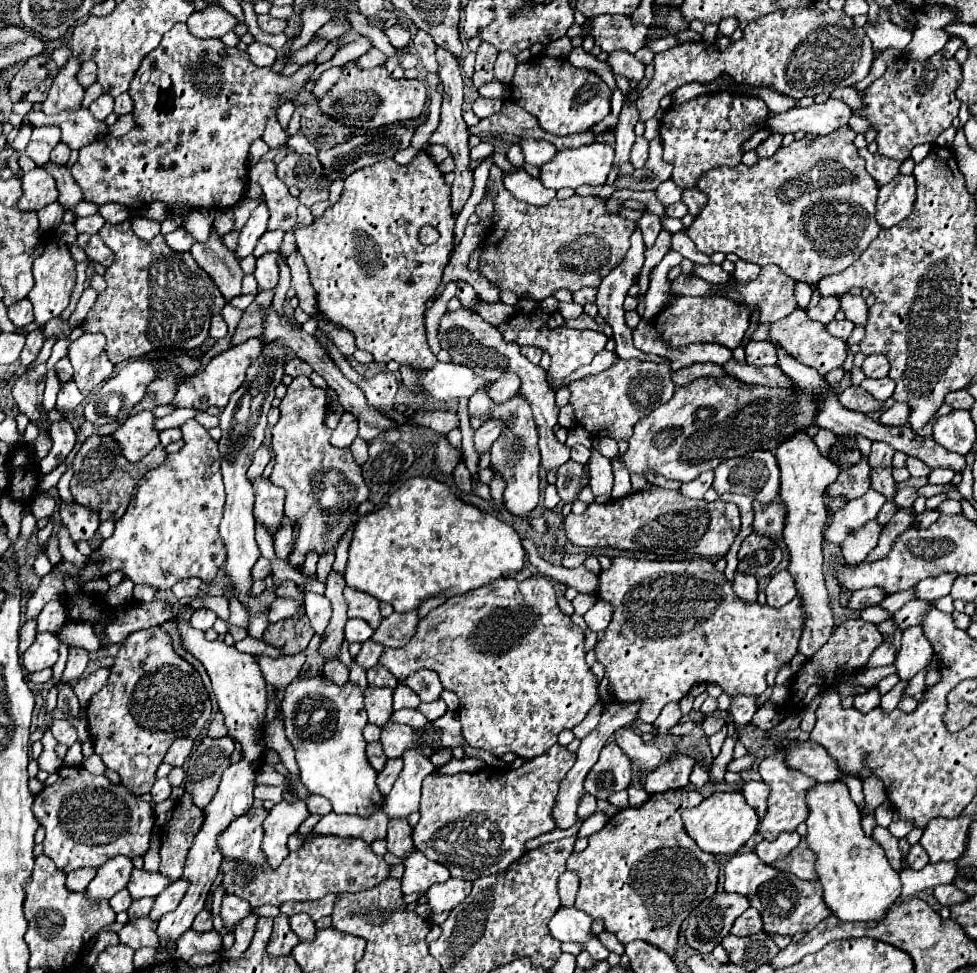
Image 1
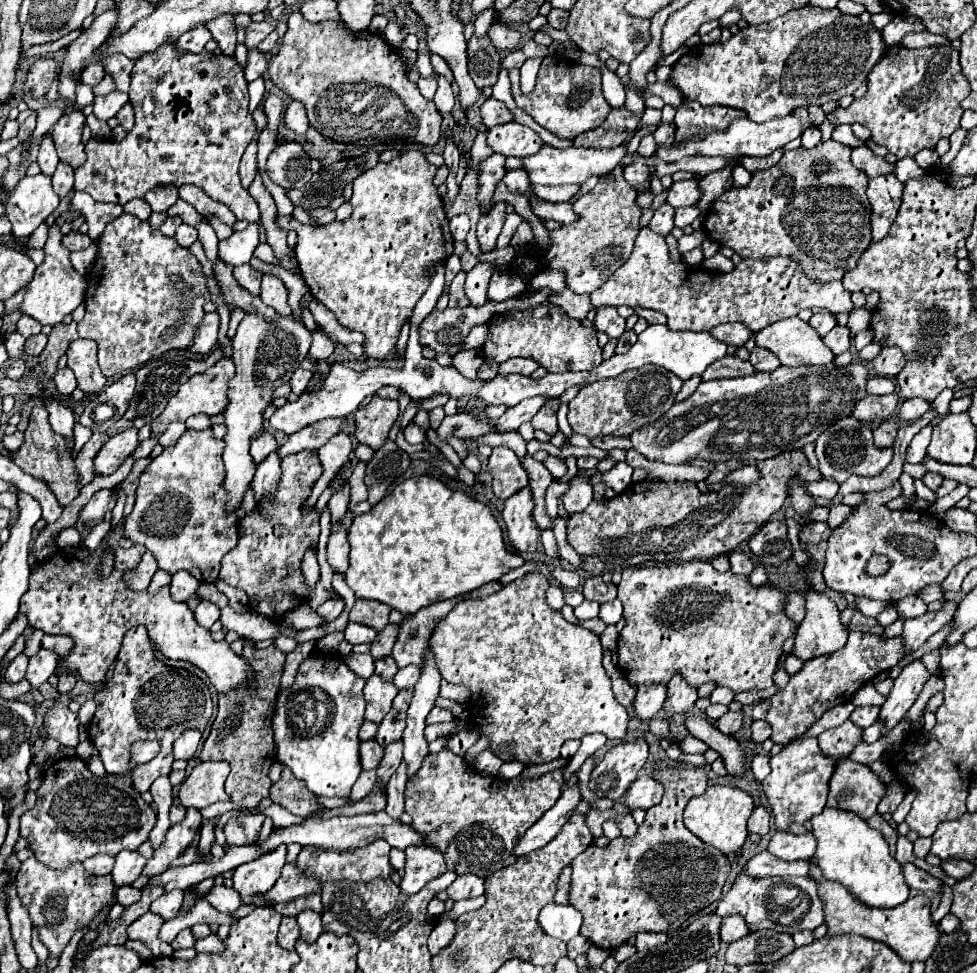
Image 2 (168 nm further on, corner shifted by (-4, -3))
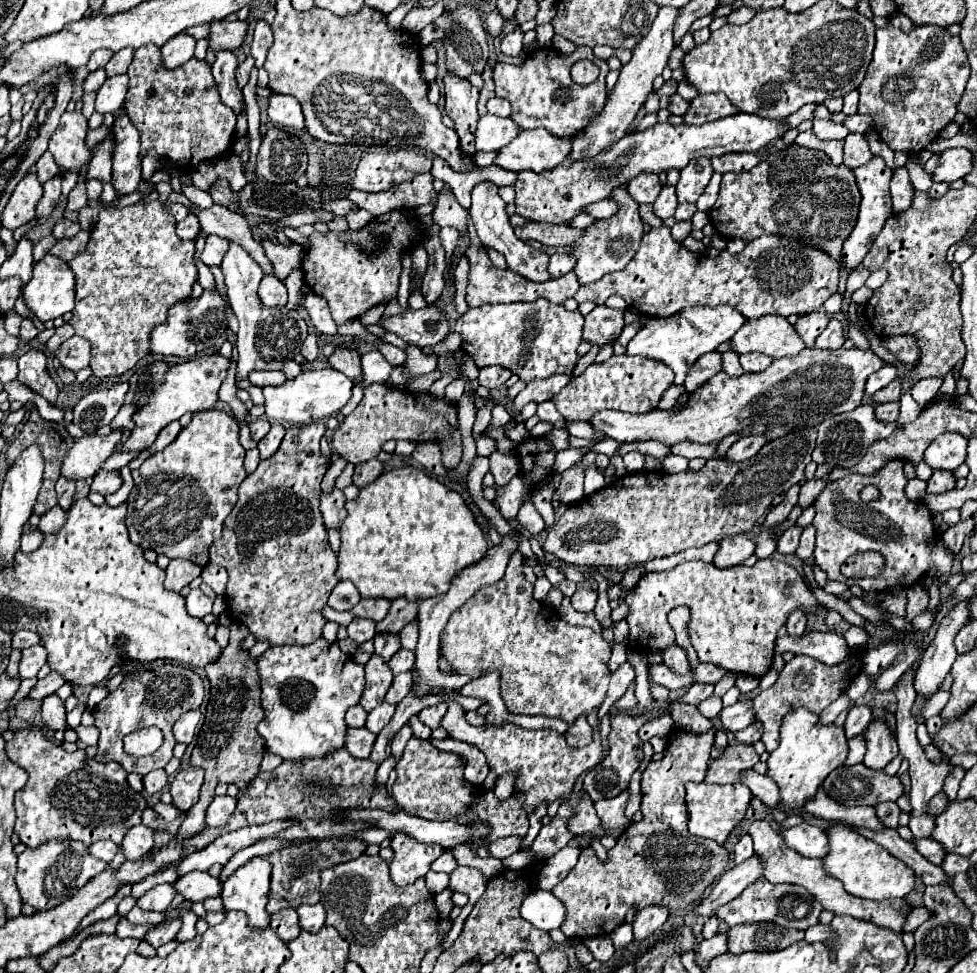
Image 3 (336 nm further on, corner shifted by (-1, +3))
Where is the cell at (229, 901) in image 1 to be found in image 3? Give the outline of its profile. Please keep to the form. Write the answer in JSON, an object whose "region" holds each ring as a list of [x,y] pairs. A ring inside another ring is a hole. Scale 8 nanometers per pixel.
{"region":[[[189,872],[187,876],[177,878],[173,886],[185,900],[191,900],[191,902],[203,902],[205,898],[221,896],[219,880],[209,876],[207,872]]]}

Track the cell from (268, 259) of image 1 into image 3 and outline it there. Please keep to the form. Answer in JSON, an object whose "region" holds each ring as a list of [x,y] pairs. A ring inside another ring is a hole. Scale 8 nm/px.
{"region":[[[263,276],[259,286],[259,298],[265,306],[285,306],[287,304],[287,288],[275,276]]]}

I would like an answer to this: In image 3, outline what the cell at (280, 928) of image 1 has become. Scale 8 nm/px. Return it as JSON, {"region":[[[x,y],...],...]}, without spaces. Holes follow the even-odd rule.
{"region":[[[285,908],[285,910],[275,912],[271,916],[271,928],[283,942],[291,942],[301,932],[297,912],[293,908]]]}

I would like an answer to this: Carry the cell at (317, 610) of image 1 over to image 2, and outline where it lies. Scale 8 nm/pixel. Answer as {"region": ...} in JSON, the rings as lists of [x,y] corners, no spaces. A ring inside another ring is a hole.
{"region":[[[328,600],[328,602],[324,602],[322,606],[318,606],[318,610],[316,610],[316,614],[318,616],[322,616],[322,626],[328,626],[328,624],[332,624],[338,616],[340,616],[340,612],[344,610],[344,602],[342,600]]]}

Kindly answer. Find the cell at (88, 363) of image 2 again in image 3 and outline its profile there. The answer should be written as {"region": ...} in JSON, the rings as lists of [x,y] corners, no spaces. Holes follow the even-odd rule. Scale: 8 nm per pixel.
{"region":[[[73,336],[57,348],[55,358],[61,362],[61,366],[79,372],[81,368],[89,366],[89,350],[91,348],[87,340],[83,340],[81,336]]]}

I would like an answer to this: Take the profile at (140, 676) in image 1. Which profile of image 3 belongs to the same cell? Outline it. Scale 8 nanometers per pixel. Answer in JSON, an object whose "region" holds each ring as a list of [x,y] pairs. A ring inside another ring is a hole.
{"region":[[[165,664],[157,670],[127,674],[125,682],[91,710],[91,714],[95,718],[95,726],[101,732],[95,758],[99,762],[117,762],[123,766],[125,772],[135,772],[141,776],[145,776],[147,772],[151,772],[155,768],[165,768],[165,764],[173,756],[173,746],[177,744],[171,728],[183,712],[201,706],[203,692],[205,692],[205,688],[203,688],[203,680],[199,678],[199,674],[195,674],[193,670],[183,668],[179,664]],[[145,726],[161,728],[161,732],[165,736],[161,748],[155,750],[151,756],[141,756],[141,758],[127,754],[123,750],[123,738],[129,732],[135,732]]]}

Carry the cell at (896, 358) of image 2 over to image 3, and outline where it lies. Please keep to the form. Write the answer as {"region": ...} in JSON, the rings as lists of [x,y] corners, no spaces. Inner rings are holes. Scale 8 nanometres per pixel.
{"region":[[[913,336],[885,338],[883,346],[887,346],[905,364],[917,364],[917,360],[921,358],[921,350],[917,348],[917,340],[913,340]]]}

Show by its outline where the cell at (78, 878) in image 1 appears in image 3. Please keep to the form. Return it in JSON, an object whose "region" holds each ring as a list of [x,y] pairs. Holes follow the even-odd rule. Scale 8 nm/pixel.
{"region":[[[99,840],[99,842],[93,842],[89,846],[91,856],[95,856],[95,858],[99,858],[103,862],[111,862],[113,856],[117,854],[117,850],[119,850],[119,846],[113,844],[113,842],[109,842],[109,840]]]}

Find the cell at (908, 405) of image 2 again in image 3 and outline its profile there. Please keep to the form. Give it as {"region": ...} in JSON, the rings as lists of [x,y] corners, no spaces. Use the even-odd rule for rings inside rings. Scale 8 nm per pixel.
{"region":[[[929,378],[929,380],[919,380],[917,384],[913,384],[911,388],[911,396],[915,398],[915,402],[919,406],[925,406],[929,404],[929,400],[933,400],[941,388],[943,380],[937,380],[937,378]]]}

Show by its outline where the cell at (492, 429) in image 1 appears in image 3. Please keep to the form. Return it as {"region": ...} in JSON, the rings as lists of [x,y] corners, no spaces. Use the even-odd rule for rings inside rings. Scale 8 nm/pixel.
{"region":[[[565,372],[565,374],[557,374],[557,376],[549,376],[547,380],[537,380],[537,382],[529,382],[527,388],[515,398],[515,406],[523,408],[527,402],[543,402],[543,400],[551,400],[553,394],[557,394],[561,388],[565,388],[571,382],[573,374]]]}

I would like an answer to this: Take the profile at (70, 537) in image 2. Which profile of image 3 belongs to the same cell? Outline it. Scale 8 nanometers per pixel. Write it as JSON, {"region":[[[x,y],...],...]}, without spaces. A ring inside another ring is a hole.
{"region":[[[55,506],[55,508],[49,508],[43,516],[41,516],[41,522],[39,522],[39,530],[41,532],[45,532],[45,534],[53,534],[53,532],[57,532],[63,524],[65,524],[65,520],[67,520],[67,514],[59,508],[59,506]]]}

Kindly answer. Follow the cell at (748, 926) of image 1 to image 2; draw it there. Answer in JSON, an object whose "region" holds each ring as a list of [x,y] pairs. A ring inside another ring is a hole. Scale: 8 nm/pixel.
{"region":[[[728,916],[722,920],[722,926],[720,926],[722,942],[728,944],[738,938],[744,938],[746,934],[750,934],[750,930],[748,930],[748,924],[744,924],[744,920],[740,916]]]}

